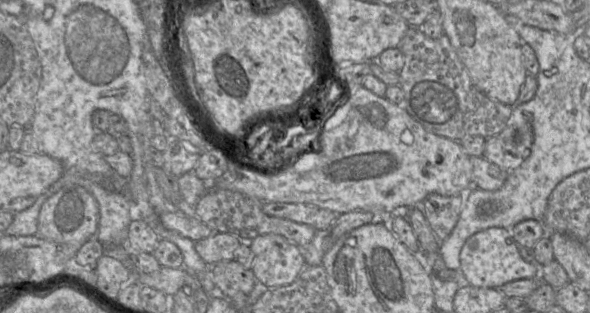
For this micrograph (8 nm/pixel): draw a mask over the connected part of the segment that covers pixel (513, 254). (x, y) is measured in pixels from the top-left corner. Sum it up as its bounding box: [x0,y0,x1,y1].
[459,227,539,289]

